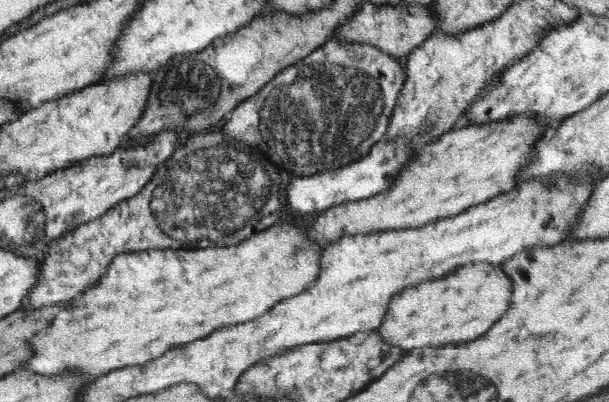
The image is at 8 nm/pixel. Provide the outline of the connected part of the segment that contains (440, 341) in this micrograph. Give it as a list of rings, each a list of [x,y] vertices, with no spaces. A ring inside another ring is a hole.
[[[475,261],[459,265],[457,269],[429,281],[424,281],[414,287],[402,289],[398,295],[388,301],[387,313],[384,314],[376,332],[384,343],[396,345],[409,353],[412,349],[426,347],[443,347],[446,343],[463,343],[471,341],[484,334],[491,324],[501,319],[510,302],[510,281],[506,278],[499,265],[485,261]]]

